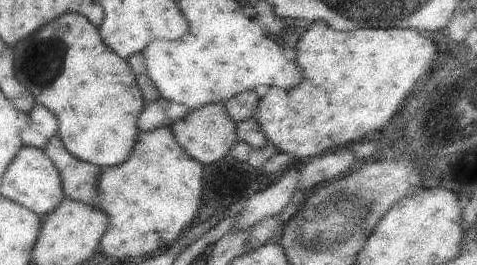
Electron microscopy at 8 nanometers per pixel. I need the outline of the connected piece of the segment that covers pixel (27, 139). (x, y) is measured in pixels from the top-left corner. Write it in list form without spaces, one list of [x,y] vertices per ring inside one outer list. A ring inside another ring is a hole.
[[[38,104],[27,115],[33,125],[30,133],[22,135],[23,146],[43,150],[53,137],[58,136],[58,119],[46,107]]]

